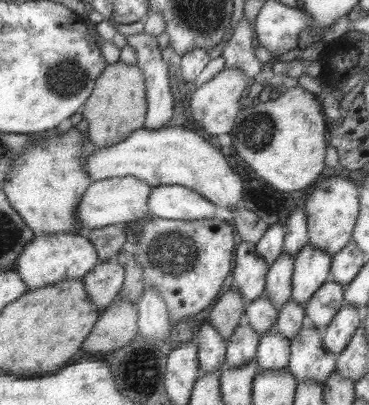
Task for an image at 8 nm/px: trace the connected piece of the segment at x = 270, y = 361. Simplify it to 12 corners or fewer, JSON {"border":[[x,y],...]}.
{"border":[[275,326],[259,336],[255,360],[262,371],[289,362],[289,339]]}

